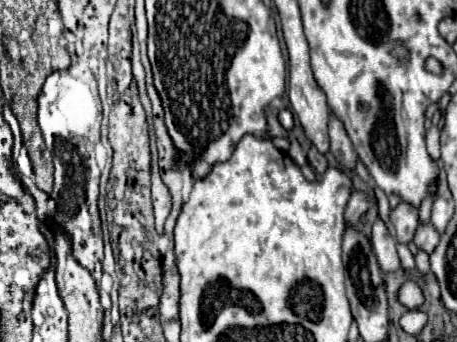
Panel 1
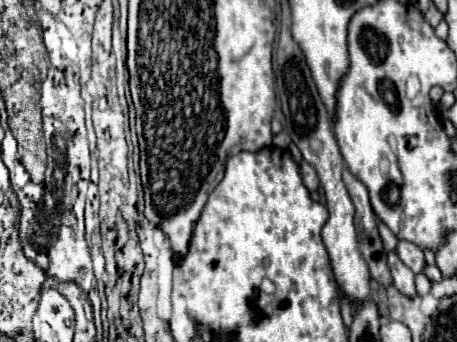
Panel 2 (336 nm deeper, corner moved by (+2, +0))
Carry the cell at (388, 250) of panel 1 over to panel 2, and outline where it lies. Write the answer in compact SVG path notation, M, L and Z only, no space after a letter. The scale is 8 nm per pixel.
M389 252L389 268L391 268L391 274L393 274L393 284L395 288L413 298L417 292L415 292L415 276L413 272L399 260L399 256L395 252Z

